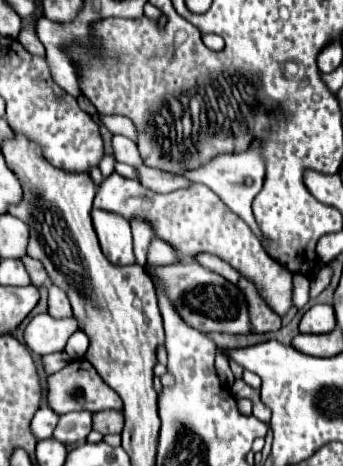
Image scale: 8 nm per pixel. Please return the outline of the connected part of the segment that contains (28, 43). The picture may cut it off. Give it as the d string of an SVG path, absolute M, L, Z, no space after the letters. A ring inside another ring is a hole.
M31 22L27 28L20 31L17 40L23 44L23 48L29 52L29 54L37 54L37 56L45 56L45 48L43 44L39 42L39 38L35 36L35 30L33 30L35 22Z

